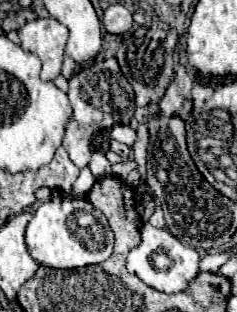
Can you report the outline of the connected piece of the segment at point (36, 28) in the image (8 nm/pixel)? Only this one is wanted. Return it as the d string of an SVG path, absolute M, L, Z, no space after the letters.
M52 17L34 19L34 21L28 21L18 31L18 37L22 41L24 51L40 57L40 61L42 61L40 79L54 81L62 69L64 47L68 41L68 29Z

